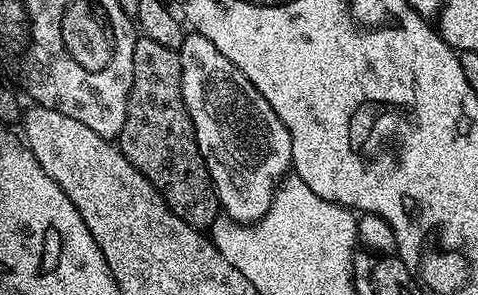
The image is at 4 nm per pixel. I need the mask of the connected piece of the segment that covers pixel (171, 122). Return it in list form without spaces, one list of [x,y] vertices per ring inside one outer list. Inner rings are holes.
[[[137,37],[131,95],[140,98],[140,122],[136,122],[136,126],[124,125],[124,131],[118,136],[120,151],[128,157],[128,163],[154,187],[160,201],[174,212],[174,216],[197,228],[211,227],[218,217],[218,198],[213,188],[204,183],[200,160],[196,156],[197,145],[192,145],[196,134],[181,96],[179,53],[152,39]],[[184,176],[196,180],[196,196],[190,194],[188,186],[178,186],[178,180]]]

